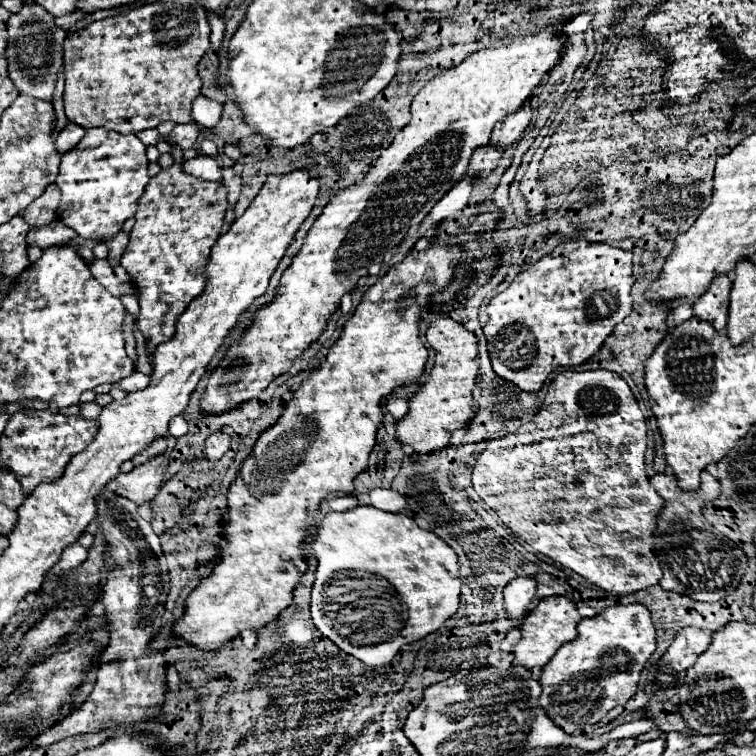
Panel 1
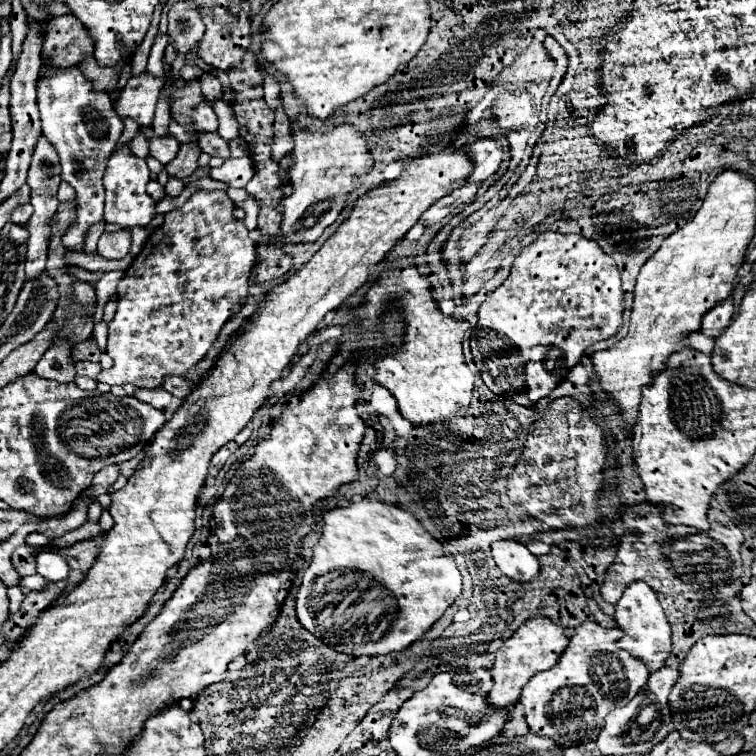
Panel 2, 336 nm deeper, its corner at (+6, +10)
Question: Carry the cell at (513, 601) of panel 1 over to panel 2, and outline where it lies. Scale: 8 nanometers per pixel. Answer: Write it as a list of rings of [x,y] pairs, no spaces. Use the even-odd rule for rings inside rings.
[[[507,542],[493,548],[493,558],[497,566],[517,582],[531,582],[539,574],[537,556],[533,556],[527,546],[519,542]]]

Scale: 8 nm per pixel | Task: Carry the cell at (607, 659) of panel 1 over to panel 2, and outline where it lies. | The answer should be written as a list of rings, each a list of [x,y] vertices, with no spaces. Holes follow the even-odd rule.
[[[583,622],[577,626],[575,636],[571,636],[569,646],[561,654],[559,662],[551,670],[539,672],[529,680],[529,684],[521,692],[521,704],[525,708],[525,720],[537,736],[551,738],[561,748],[591,742],[599,736],[605,724],[605,716],[613,708],[623,708],[639,692],[639,688],[647,682],[649,672],[641,660],[635,660],[629,652],[617,646],[617,640],[621,636],[623,632],[619,628],[609,630],[609,628],[599,626],[597,622]]]

